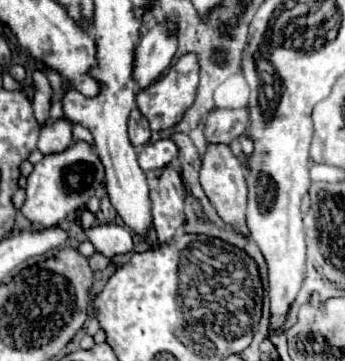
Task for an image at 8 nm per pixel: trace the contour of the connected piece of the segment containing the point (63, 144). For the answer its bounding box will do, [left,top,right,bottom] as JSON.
[37,119,71,155]

